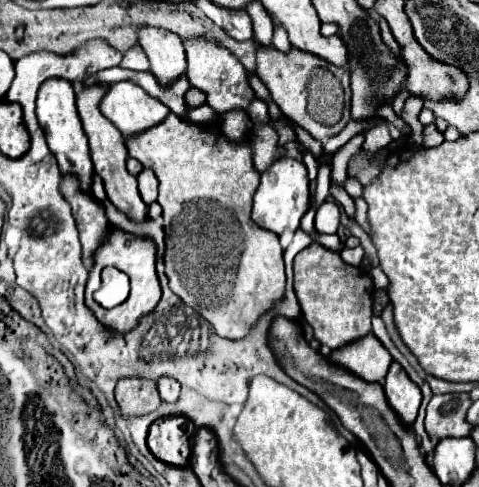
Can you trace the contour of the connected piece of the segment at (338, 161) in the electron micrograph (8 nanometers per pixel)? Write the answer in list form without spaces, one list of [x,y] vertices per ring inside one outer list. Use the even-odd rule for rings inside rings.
[[[354,136],[334,154],[334,158],[332,158],[332,180],[334,182],[344,184],[346,160],[350,160],[350,156],[354,156],[354,152],[358,152],[358,148],[362,148],[362,136]]]

